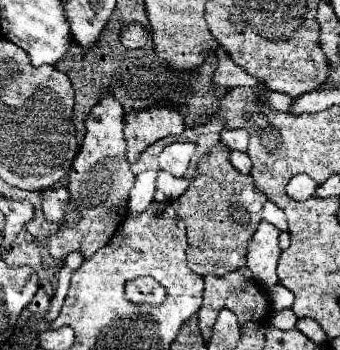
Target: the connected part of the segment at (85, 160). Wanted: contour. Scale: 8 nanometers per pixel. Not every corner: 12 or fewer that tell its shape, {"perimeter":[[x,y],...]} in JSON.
{"perimeter":[[122,106],[90,110],[68,192],[78,224],[50,256],[88,260],[128,216],[134,174]]}

